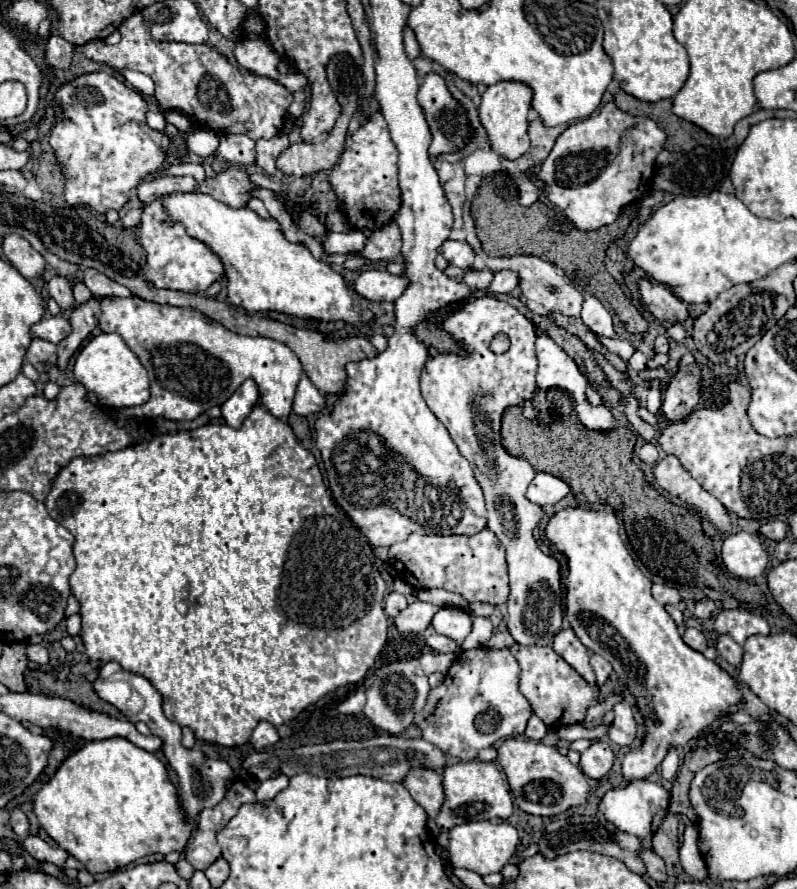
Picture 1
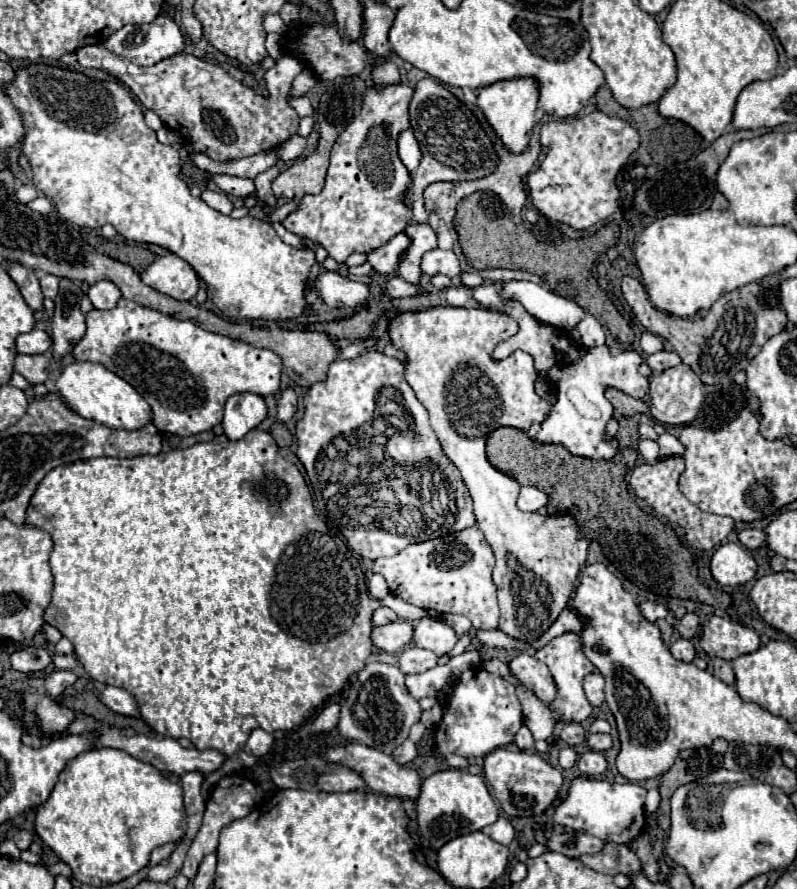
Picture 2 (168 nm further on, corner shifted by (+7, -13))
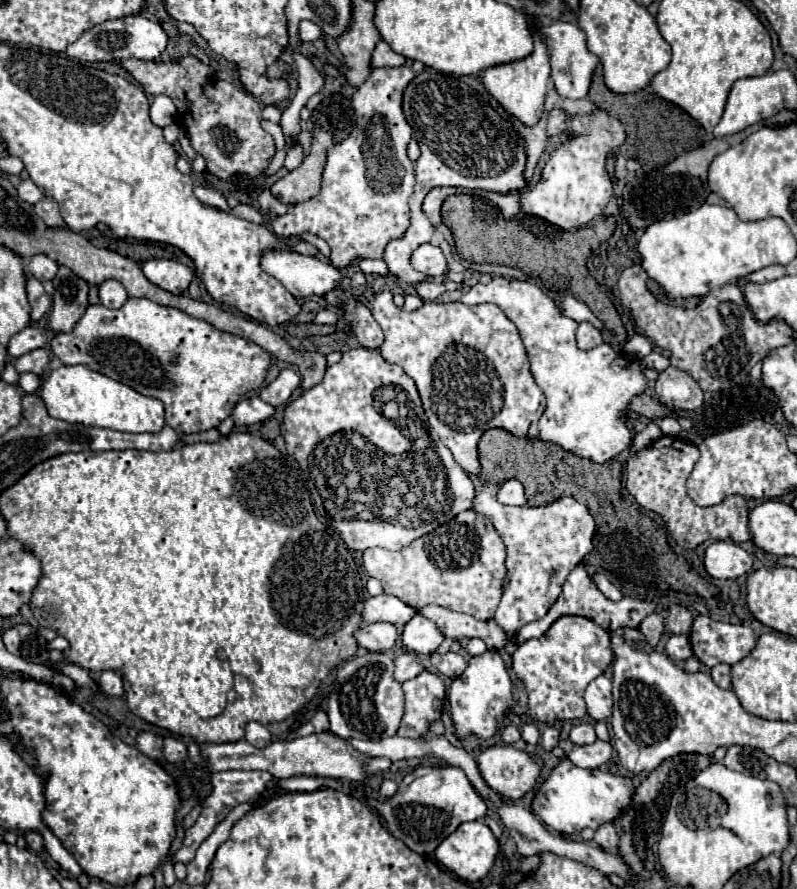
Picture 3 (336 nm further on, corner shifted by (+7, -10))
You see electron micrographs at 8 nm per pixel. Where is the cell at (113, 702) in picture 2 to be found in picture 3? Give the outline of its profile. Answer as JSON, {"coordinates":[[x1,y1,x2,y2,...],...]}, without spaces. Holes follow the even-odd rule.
{"coordinates":[[113,670,101,672,97,682,101,686,101,690,109,696,121,696,123,694,123,678]]}

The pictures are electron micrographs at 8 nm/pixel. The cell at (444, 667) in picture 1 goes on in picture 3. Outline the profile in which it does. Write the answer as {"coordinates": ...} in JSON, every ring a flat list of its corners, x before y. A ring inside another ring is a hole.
{"coordinates":[[423,670,417,678,403,682,401,688,405,694,405,712,397,734,421,738,429,732,431,722,441,718,441,708,447,696,445,684,437,674]]}

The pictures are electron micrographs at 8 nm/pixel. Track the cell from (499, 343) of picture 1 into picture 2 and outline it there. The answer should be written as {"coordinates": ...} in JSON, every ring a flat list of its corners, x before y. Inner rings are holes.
{"coordinates":[[497,283,475,287,473,297,483,307,511,315,519,325,519,337,511,337,507,339,507,343,497,345,493,351,493,359,501,361,509,357,513,351,521,349,535,359,535,369,557,385,557,403,551,407,551,413,541,423,541,431,537,433,535,439,539,443,559,443,567,447,573,455,581,455,589,459,611,459,617,453,617,441,603,439,605,423,611,419,611,413,613,413,611,403,605,397,605,387,615,387,631,397,643,399,649,391,649,379,639,375,639,365,643,363,641,355,637,351,623,351,615,357,609,353,605,345,581,349,571,337,567,339,563,331,553,329,551,325,539,323,517,301,505,301,499,295],[567,355,569,355,567,365,563,365]]}

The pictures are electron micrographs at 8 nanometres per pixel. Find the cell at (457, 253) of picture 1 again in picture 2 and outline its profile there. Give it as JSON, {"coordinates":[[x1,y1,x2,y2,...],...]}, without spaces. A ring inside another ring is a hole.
{"coordinates":[[433,249,423,255,421,259,421,269,425,275,433,277,435,273,447,275,447,277,457,277,461,273,459,259,453,251,443,251,443,249]]}

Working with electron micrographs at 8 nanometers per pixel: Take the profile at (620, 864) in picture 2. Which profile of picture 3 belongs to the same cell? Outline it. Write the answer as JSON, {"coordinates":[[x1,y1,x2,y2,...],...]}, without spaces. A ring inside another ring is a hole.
{"coordinates":[[603,822,597,832,595,832,595,842,607,850,607,852,617,852,617,842,619,842,619,836,617,836,617,830,615,830,615,822]]}

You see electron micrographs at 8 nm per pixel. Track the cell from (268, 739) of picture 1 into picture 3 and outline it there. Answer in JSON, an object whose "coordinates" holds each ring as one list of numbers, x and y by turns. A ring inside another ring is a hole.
{"coordinates":[[249,722,249,724,245,726,245,740,247,740,249,744,261,748,261,746,267,746,267,744,271,742,271,734,269,734,269,730,267,730,263,724,259,724,259,722]]}

